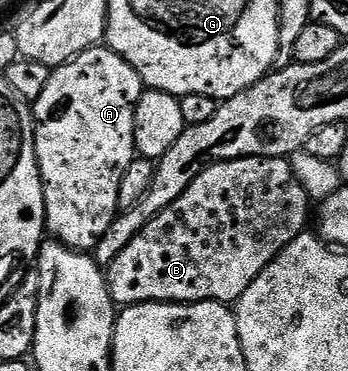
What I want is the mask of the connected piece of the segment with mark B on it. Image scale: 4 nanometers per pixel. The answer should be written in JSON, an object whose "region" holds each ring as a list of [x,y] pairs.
{"region":[[[253,157],[250,159],[228,159],[225,163],[212,163],[184,190],[182,197],[178,197],[178,201],[174,201],[166,209],[162,209],[162,213],[158,213],[158,217],[151,219],[142,229],[142,233],[138,233],[138,237],[134,237],[134,241],[130,241],[130,245],[126,245],[126,249],[122,249],[122,253],[118,253],[118,257],[106,271],[108,292],[112,294],[112,299],[117,308],[120,309],[133,307],[139,303],[222,303],[234,305],[240,300],[242,293],[246,293],[246,289],[250,289],[250,285],[254,285],[258,273],[262,273],[262,269],[266,269],[266,265],[270,265],[270,261],[274,261],[274,257],[278,257],[278,253],[282,253],[282,249],[286,249],[286,245],[290,245],[290,241],[305,234],[307,227],[304,226],[308,223],[308,203],[310,204],[310,192],[302,185],[302,181],[298,181],[296,171],[287,158]]]}

